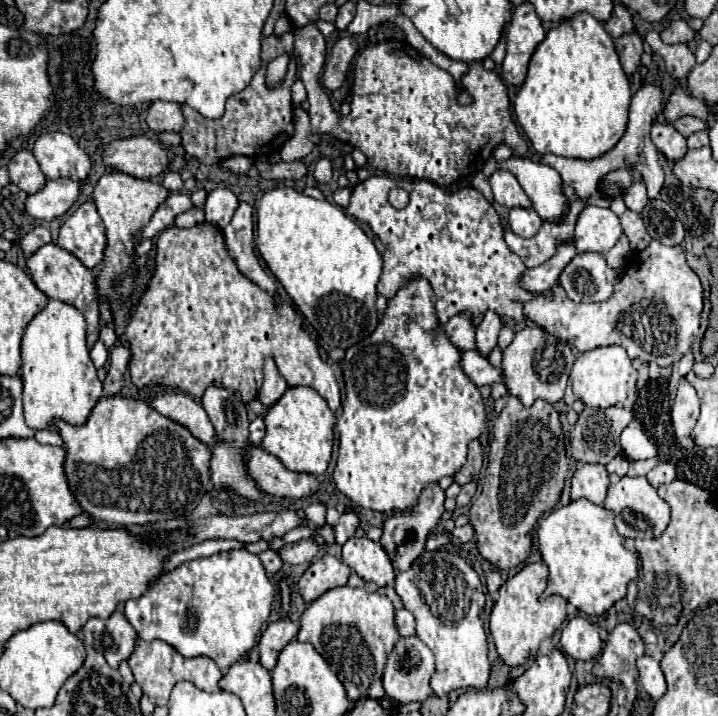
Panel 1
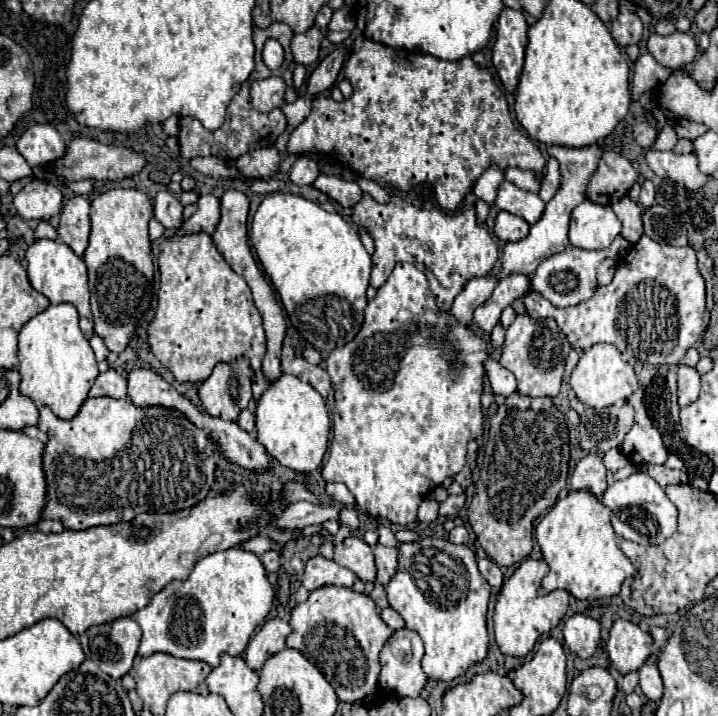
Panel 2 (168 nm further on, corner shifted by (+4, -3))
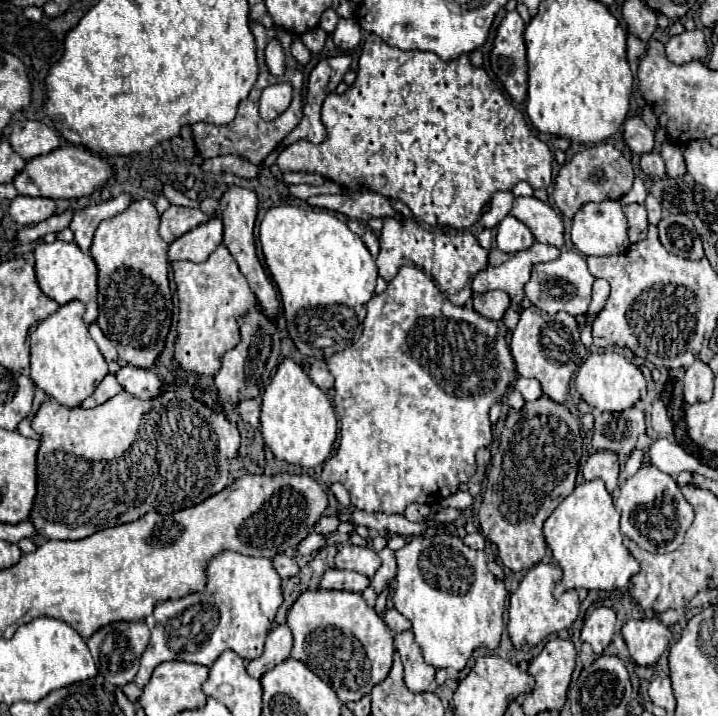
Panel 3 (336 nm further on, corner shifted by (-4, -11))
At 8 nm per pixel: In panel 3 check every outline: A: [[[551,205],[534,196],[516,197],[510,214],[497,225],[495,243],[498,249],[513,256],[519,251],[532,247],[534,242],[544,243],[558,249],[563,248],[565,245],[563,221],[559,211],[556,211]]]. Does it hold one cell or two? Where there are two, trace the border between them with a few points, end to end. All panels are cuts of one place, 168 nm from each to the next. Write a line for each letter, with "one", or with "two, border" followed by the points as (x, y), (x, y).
A: two, border (510, 214), (515, 216), (531, 232), (535, 241)

